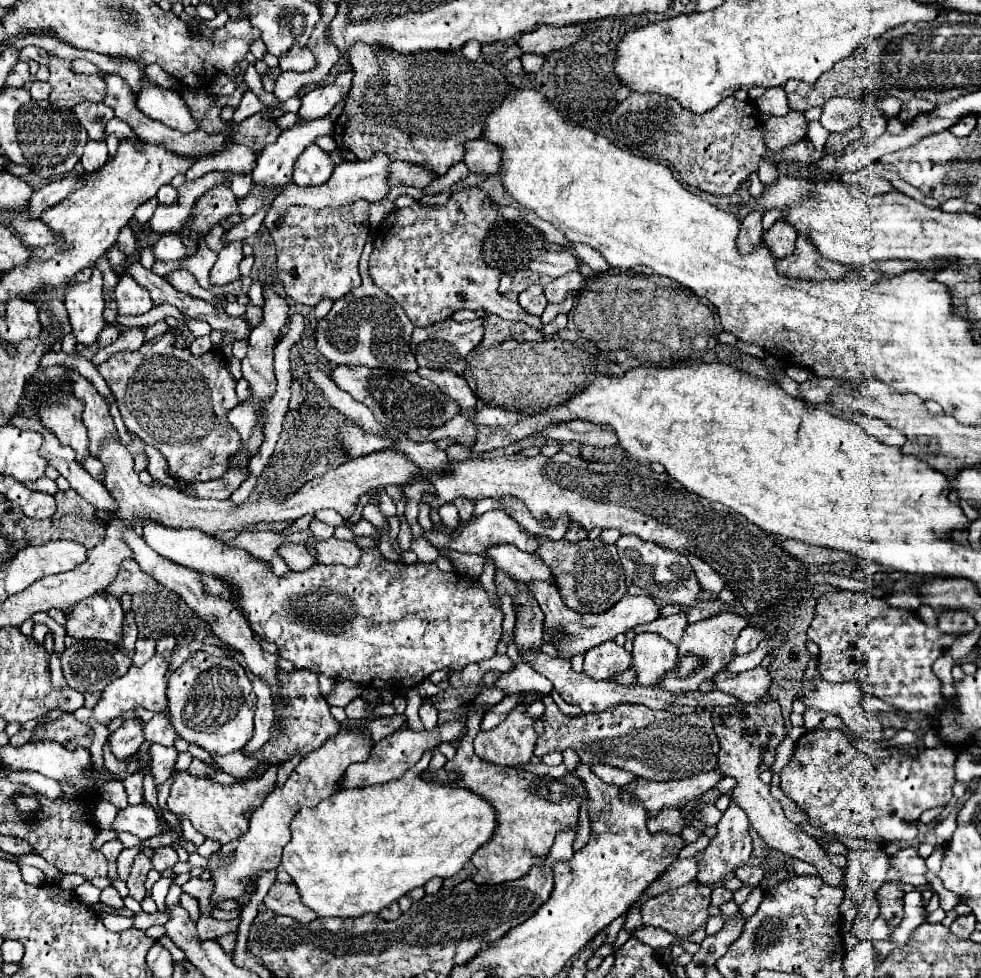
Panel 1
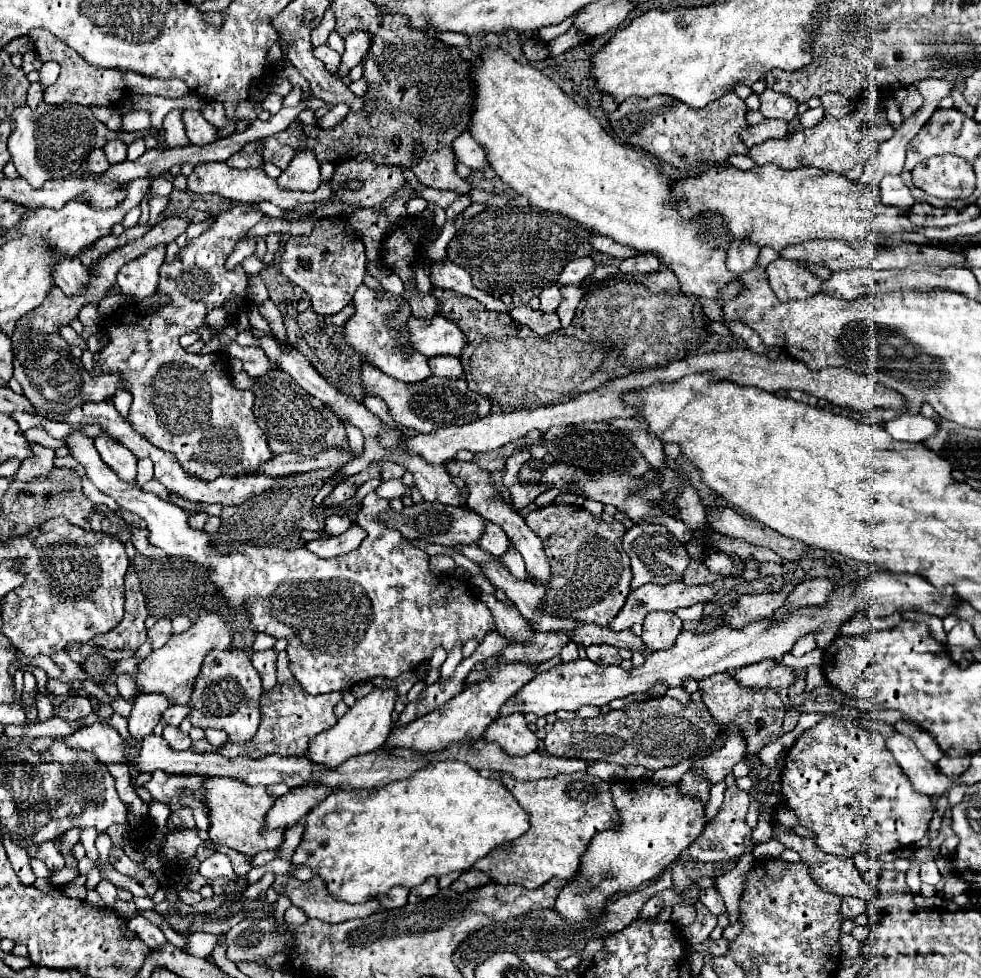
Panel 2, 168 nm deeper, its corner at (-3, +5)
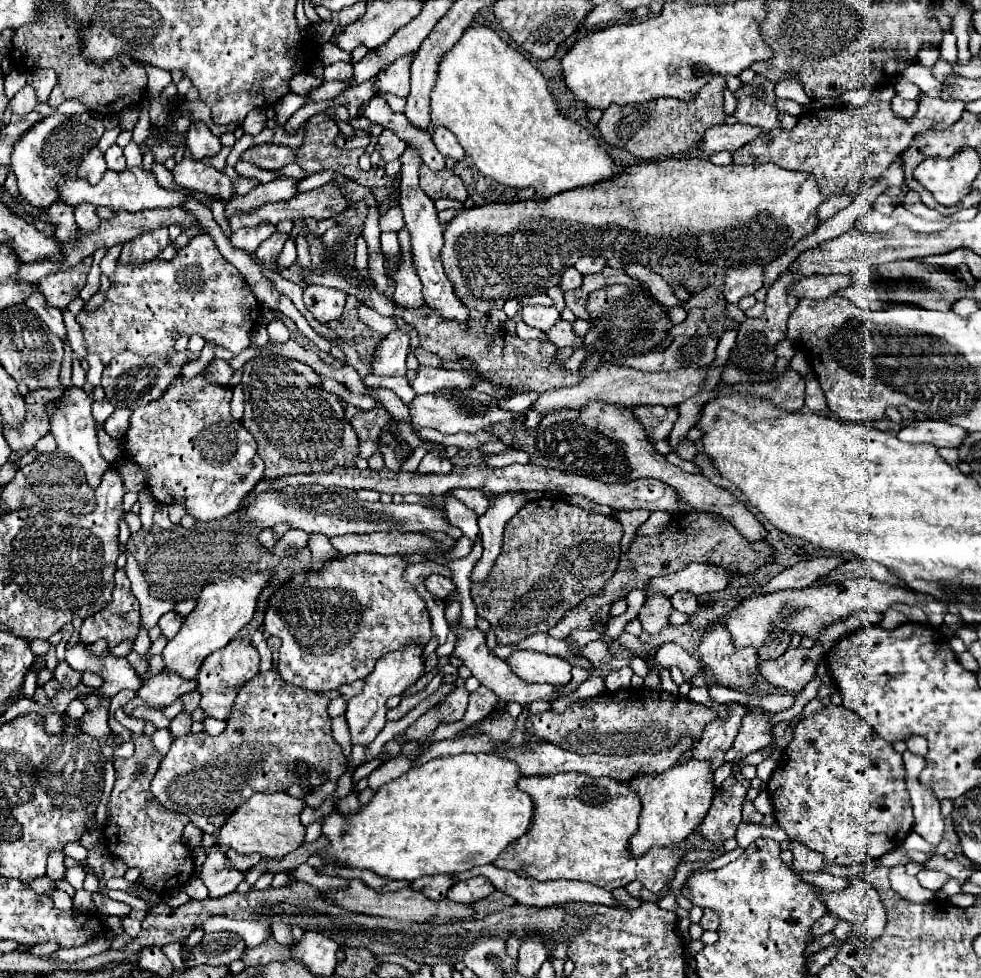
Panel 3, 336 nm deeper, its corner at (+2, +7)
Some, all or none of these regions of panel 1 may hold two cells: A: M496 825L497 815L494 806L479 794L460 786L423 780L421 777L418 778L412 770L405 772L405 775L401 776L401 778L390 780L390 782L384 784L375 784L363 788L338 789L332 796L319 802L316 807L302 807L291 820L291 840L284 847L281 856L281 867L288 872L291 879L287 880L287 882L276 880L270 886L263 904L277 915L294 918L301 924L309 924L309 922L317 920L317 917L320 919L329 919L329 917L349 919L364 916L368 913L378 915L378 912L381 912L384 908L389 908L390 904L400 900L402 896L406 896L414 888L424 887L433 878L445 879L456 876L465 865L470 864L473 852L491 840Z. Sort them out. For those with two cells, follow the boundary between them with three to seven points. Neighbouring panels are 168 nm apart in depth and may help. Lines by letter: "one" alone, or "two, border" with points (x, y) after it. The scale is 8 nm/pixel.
A: two, border (289, 881), (297, 888), (301, 900), (317, 916)

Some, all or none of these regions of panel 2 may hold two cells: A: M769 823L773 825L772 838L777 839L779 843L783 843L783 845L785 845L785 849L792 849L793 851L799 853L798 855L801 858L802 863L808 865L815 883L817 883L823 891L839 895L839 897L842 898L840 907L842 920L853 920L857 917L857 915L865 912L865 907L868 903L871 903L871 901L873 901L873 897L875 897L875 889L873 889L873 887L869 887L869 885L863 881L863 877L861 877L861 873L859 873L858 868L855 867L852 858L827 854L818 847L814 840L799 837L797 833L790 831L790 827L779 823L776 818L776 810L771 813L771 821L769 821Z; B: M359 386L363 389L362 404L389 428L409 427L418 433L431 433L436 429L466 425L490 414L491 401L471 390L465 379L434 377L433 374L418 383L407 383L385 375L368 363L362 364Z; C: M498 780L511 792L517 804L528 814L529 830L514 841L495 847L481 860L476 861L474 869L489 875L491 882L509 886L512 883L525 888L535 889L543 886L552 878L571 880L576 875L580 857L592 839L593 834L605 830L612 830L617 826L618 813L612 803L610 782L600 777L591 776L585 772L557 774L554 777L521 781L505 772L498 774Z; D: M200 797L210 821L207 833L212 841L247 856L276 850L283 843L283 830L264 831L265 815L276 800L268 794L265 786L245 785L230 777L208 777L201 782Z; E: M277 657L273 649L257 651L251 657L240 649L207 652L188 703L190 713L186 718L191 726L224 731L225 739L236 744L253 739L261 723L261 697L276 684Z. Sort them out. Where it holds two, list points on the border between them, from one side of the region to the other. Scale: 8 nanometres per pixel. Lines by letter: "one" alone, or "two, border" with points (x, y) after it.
A: two, border (841, 897), (846, 895), (859, 896), (867, 903)
B: two, border (364, 394), (379, 397), (385, 403), (388, 415), (400, 427)
C: one
D: one
E: two, border (250, 657), (251, 664), (260, 678), (261, 688), (264, 693)

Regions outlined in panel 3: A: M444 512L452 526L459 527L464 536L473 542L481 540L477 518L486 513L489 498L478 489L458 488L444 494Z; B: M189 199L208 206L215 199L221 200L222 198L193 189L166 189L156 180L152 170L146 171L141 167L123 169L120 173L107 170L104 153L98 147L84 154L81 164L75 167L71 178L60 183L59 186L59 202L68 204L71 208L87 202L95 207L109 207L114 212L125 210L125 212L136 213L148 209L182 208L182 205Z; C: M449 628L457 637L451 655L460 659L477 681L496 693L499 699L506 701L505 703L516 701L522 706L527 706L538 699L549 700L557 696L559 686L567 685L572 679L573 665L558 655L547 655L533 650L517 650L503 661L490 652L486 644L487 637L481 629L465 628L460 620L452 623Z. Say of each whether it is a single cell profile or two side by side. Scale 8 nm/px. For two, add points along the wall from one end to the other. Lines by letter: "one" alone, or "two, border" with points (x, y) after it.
A: two, border (448, 494), (452, 494), (461, 500), (477, 517)
B: two, border (106, 169), (101, 179), (95, 183), (88, 182), (72, 174)
C: two, border (504, 660), (516, 675), (520, 675), (528, 682), (549, 683), (557, 687)

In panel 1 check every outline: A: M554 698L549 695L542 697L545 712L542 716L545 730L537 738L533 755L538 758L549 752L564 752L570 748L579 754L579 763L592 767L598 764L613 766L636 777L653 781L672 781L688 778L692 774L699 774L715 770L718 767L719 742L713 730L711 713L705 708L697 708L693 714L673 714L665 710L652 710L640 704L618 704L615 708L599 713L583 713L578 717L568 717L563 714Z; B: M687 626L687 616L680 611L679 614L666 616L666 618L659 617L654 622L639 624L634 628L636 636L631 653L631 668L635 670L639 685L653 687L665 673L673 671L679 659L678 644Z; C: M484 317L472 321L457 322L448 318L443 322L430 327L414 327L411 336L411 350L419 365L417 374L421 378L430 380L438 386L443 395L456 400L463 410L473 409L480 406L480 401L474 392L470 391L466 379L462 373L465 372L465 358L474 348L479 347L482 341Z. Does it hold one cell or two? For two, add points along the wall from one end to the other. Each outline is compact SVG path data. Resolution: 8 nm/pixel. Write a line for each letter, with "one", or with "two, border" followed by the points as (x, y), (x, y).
A: one
B: two, border (636, 635), (640, 632), (651, 631), (658, 633), (677, 645)
C: two, border (419, 367), (446, 369), (461, 374)

